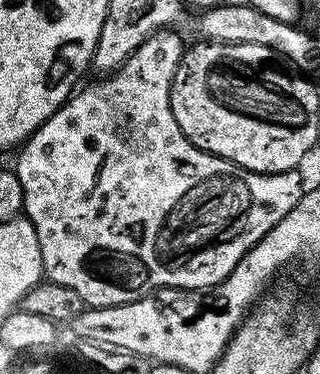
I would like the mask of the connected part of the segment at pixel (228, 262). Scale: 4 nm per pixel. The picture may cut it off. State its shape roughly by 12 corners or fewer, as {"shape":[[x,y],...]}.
{"shape":[[148,36],[17,151],[87,307],[216,288],[304,193],[196,148]]}

